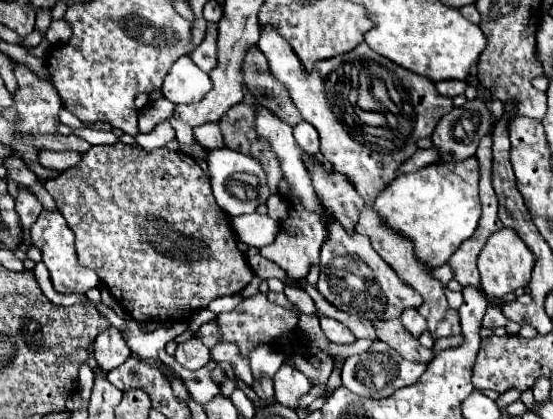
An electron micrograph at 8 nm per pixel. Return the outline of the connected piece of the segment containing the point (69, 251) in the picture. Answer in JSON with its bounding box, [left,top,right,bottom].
[31,210,99,294]

